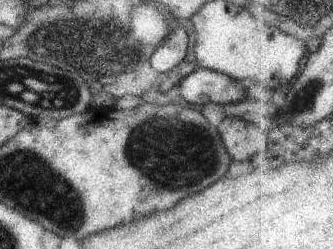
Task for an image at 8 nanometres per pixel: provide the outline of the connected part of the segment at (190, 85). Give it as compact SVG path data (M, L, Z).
M199 68L178 83L179 95L185 101L197 105L224 104L245 99L246 93L239 81L227 74Z

